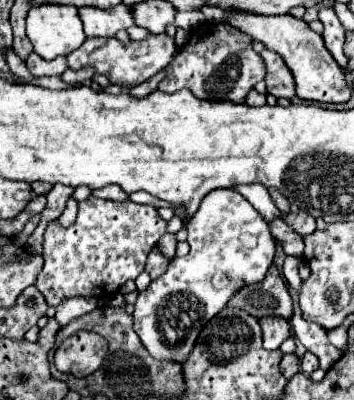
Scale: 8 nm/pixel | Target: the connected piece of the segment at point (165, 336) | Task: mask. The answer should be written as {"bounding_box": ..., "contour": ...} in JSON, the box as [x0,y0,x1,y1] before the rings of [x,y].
{"bounding_box":[133,188,277,364],"contour":[[[231,188],[209,192],[203,198],[197,214],[189,220],[187,232],[191,252],[183,258],[173,258],[167,272],[161,278],[151,280],[147,290],[139,292],[133,312],[133,330],[141,338],[147,352],[157,360],[171,360],[177,364],[183,364],[185,358],[189,358],[189,350],[193,350],[201,328],[227,306],[229,298],[233,298],[237,290],[265,278],[277,248],[269,224],[261,218],[261,214],[257,214],[257,210],[253,210],[253,206],[249,206],[249,202],[239,192]]]}

